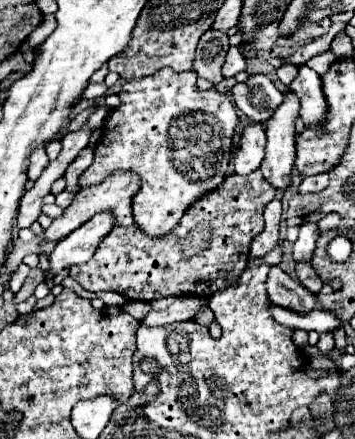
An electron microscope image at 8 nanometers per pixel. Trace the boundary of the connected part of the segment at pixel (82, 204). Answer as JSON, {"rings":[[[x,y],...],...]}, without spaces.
{"rings":[[[111,174],[107,180],[103,180],[99,186],[91,186],[87,190],[81,190],[75,194],[73,202],[63,210],[63,216],[53,220],[53,224],[43,232],[45,240],[51,242],[59,242],[61,238],[65,238],[67,234],[71,234],[75,228],[79,228],[81,224],[85,224],[89,218],[93,218],[95,214],[101,212],[109,212],[115,214],[115,226],[131,226],[133,224],[133,216],[131,216],[131,198],[135,194],[135,190],[139,190],[139,176],[137,174]]]}

